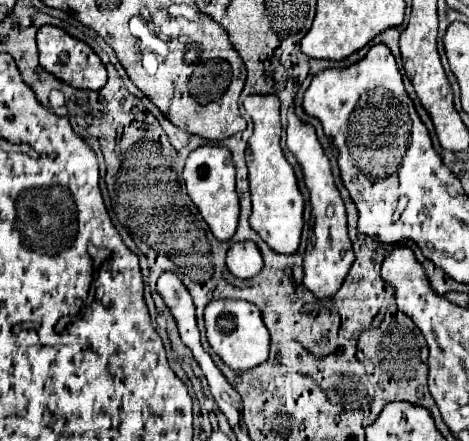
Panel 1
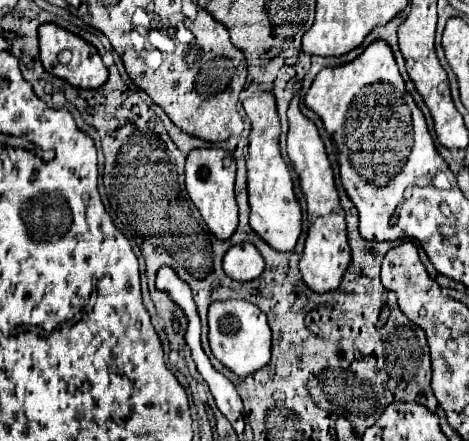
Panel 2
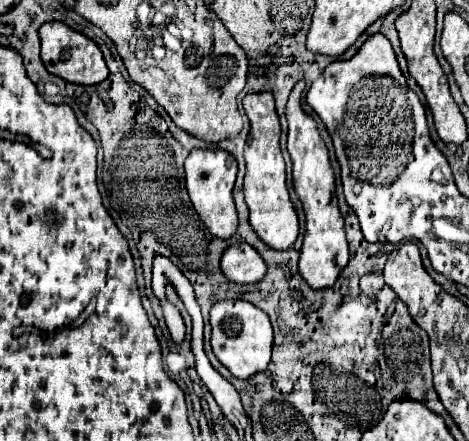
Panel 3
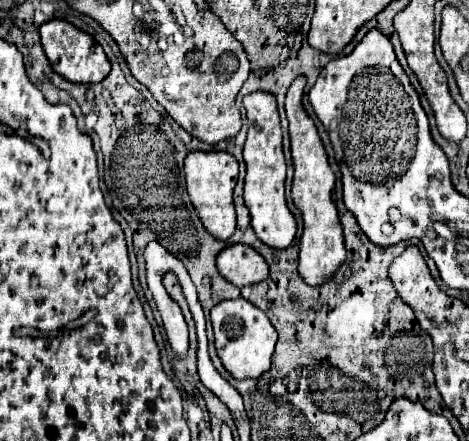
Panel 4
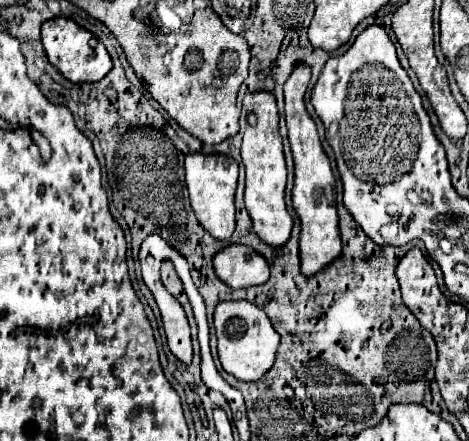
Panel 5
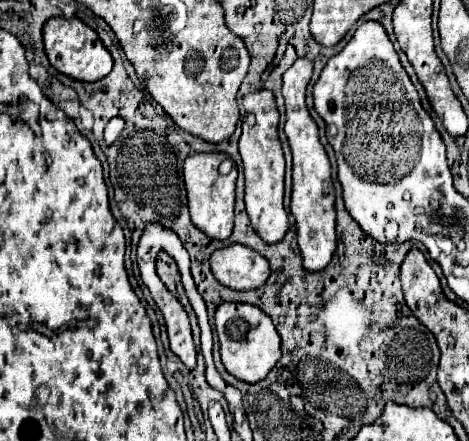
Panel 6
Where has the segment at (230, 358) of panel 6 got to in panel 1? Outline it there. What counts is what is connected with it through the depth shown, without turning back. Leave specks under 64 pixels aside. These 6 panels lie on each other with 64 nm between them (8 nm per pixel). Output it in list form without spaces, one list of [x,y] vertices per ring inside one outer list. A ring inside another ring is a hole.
[[[212,300],[204,310],[204,320],[208,342],[228,368],[236,372],[246,372],[268,360],[270,332],[256,304],[246,300]]]

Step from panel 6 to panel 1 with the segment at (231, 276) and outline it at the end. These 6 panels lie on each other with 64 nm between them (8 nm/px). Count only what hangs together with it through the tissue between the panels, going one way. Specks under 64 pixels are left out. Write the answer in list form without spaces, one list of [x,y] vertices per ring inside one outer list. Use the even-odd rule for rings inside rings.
[[[238,242],[228,250],[226,266],[232,276],[248,280],[262,270],[262,254],[254,242]]]

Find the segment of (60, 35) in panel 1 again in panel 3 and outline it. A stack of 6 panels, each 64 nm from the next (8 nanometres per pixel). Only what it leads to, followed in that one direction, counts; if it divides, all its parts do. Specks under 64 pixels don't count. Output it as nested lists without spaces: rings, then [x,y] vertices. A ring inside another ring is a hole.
[[[46,22],[40,28],[40,40],[42,40],[42,60],[50,74],[60,76],[72,84],[82,84],[82,86],[100,84],[102,80],[108,78],[108,66],[104,62],[100,48],[90,38],[72,30],[64,22]]]

